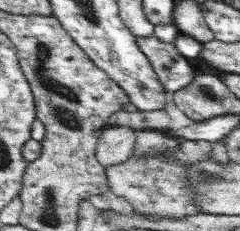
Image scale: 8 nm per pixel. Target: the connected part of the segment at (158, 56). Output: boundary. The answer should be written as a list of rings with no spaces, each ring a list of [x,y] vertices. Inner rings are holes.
[[[154,36],[137,39],[142,54],[150,61],[167,92],[173,93],[187,87],[200,74],[195,65],[191,65],[187,58],[179,54],[174,44],[161,43]]]

